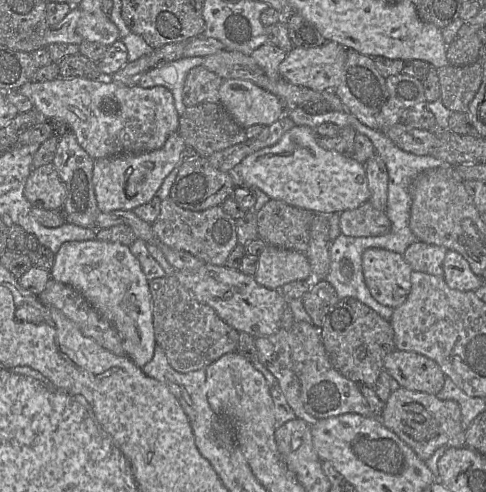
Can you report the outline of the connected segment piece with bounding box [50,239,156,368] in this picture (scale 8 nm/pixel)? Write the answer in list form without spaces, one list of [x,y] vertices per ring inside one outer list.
[[[97,239],[61,245],[50,270],[51,278],[79,292],[117,330],[123,348],[135,365],[145,366],[154,355],[156,341],[152,298],[139,261],[128,246]]]

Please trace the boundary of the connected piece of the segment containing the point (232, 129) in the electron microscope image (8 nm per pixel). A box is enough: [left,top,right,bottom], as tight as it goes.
[179,103,247,157]

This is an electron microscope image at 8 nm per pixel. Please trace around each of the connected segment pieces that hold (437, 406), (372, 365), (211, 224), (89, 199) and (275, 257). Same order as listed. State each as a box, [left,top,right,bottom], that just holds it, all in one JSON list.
[[380,387,467,461],[319,297,395,387],[151,197,238,266],[52,132,100,228],[256,245,312,289]]

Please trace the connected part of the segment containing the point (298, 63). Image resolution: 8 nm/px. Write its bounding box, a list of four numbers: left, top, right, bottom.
[279,42,347,91]

